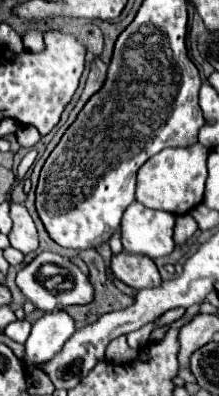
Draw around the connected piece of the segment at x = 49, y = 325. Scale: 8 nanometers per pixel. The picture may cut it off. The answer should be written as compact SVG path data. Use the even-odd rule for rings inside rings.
M65 312L45 314L31 328L31 334L25 342L23 362L25 364L43 364L43 362L51 360L63 348L63 342L67 342L67 338L71 338L73 332L75 332L75 326L73 326L73 320L69 314L65 314Z

